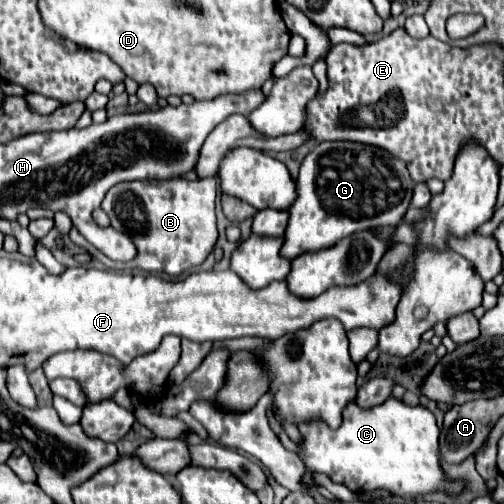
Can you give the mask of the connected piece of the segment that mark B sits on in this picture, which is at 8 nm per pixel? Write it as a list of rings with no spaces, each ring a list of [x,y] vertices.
[[[216,178],[202,180],[136,180],[122,182],[108,190],[102,208],[110,216],[112,226],[126,232],[138,248],[136,260],[130,264],[114,264],[108,256],[100,254],[98,248],[92,248],[80,232],[70,230],[70,240],[88,250],[96,260],[100,260],[106,268],[138,268],[144,272],[166,272],[170,276],[178,276],[180,272],[200,266],[210,254],[218,230],[214,216],[214,200],[216,200]]]

